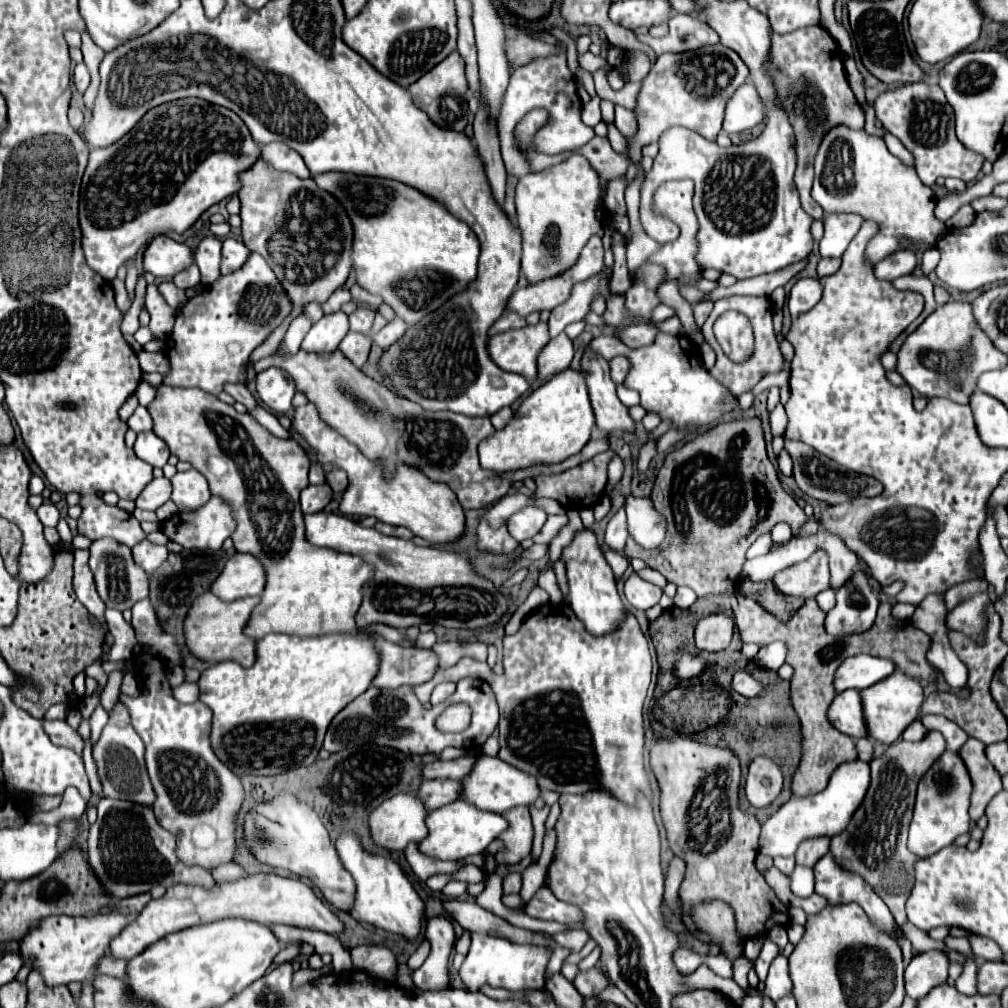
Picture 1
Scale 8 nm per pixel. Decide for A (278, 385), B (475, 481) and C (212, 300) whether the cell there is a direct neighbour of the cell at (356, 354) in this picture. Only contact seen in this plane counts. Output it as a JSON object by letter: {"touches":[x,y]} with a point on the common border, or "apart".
{"A":"apart","B":{"touches":[348,359]},"C":"apart"}

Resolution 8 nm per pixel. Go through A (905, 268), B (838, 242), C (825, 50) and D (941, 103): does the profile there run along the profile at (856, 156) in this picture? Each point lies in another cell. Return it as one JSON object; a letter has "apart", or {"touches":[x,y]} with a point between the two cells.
{"A":{"touches":[887,255]},"B":{"touches":[846,212]},"C":{"touches":[815,156]},"D":{"touches":[921,179]}}

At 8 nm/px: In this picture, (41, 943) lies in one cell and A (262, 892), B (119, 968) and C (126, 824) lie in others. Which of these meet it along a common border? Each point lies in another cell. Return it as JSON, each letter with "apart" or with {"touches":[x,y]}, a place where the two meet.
{"A":{"touches":[127,925]},"B":{"touches":[99,962]},"C":{"touches":[133,894]}}

